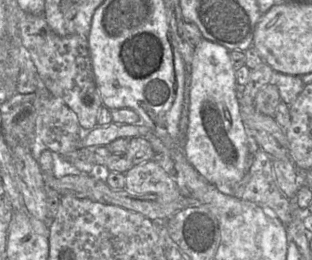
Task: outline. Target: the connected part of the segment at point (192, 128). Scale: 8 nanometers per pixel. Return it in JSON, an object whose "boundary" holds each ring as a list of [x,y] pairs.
{"boundary":[[[202,39],[194,47],[193,60],[190,65],[191,90],[189,104],[189,122],[183,149],[187,160],[211,184],[227,195],[232,195],[232,186],[240,182],[246,174],[250,160],[248,133],[241,119],[235,68],[226,47]]]}

